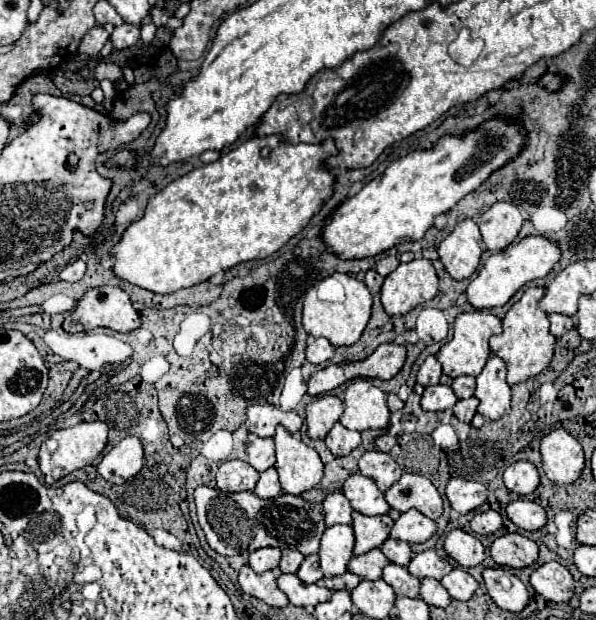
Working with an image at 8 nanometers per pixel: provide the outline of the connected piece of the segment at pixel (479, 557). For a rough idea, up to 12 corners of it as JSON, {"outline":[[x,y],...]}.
{"outline":[[455,529],[445,551],[461,567],[477,567],[485,547],[475,535]]}

